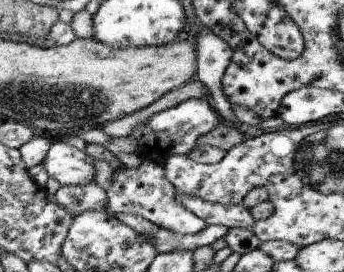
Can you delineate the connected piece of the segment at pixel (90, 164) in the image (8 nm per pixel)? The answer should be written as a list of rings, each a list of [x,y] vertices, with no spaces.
[[[54,139],[46,159],[41,163],[49,177],[62,187],[86,185],[95,180],[96,160],[78,148]]]

